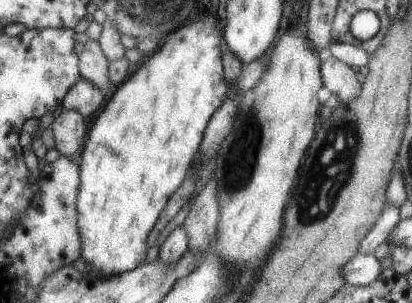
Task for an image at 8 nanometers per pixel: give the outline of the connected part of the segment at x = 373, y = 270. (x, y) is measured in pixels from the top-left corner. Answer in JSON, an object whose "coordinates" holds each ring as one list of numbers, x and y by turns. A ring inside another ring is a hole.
{"coordinates":[[355,253,340,270,342,281,353,286,371,284,382,271,380,260,373,254]]}

